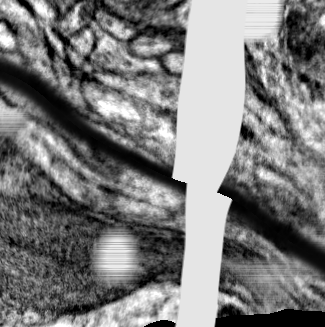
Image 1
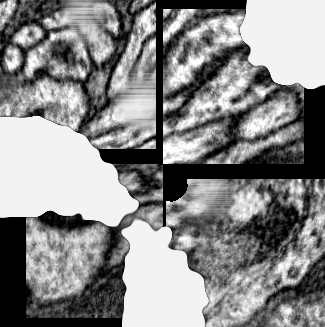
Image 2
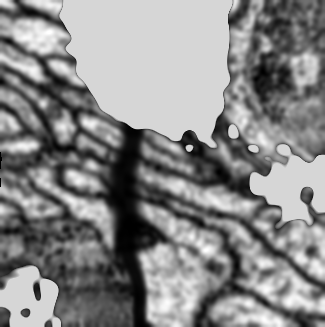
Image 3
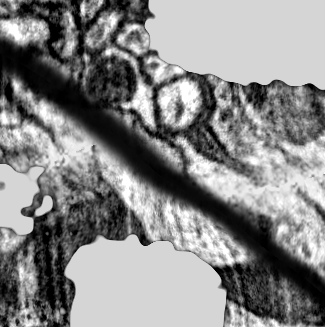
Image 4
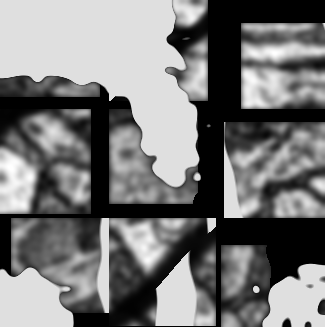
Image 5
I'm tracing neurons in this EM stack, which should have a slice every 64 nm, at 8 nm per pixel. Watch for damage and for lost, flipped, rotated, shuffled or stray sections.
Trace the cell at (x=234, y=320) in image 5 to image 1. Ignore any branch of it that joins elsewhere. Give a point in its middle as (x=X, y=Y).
(x=147, y=47)

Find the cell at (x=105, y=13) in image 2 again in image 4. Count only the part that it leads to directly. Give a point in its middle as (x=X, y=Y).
(x=93, y=2)

